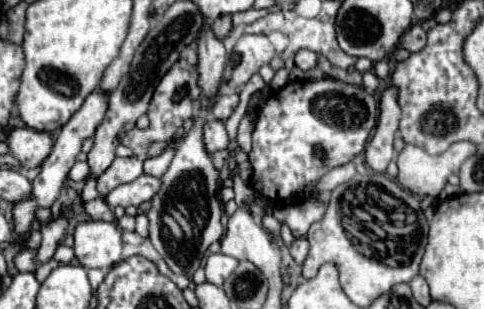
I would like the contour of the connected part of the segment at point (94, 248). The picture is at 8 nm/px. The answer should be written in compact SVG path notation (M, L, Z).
M84 221L74 231L74 253L82 267L108 269L122 261L122 239L114 223Z

